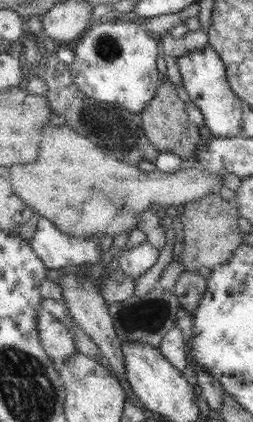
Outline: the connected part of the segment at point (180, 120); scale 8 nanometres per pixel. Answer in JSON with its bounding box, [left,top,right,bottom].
[141,80,200,160]

